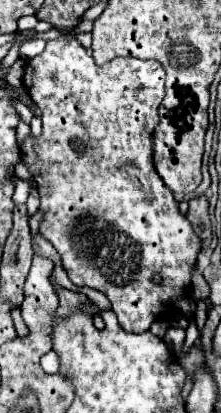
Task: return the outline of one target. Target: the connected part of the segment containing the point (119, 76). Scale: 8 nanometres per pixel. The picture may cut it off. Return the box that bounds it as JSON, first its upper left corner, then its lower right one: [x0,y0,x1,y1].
[22,36,202,334]

